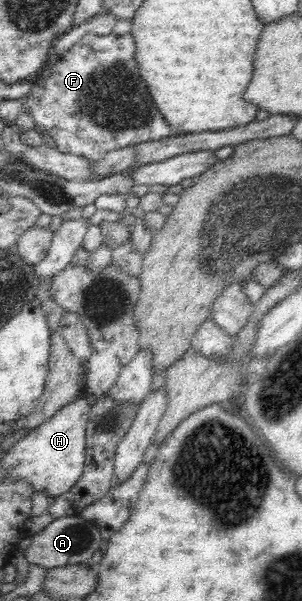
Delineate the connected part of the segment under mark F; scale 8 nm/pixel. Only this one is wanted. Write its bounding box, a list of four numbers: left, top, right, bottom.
[23,31,171,162]

